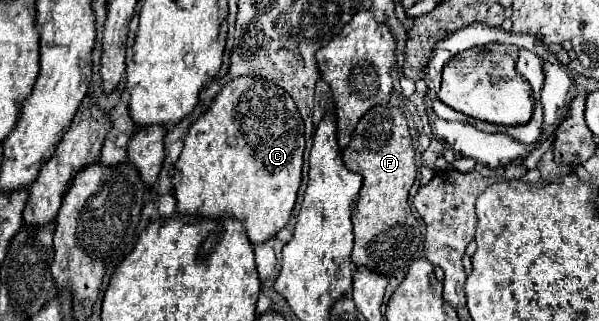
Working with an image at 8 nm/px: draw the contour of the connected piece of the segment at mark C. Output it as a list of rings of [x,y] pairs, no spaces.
[[[235,78],[217,94],[211,108],[189,128],[185,136],[185,146],[173,172],[177,212],[213,220],[235,218],[245,226],[253,246],[263,244],[277,236],[291,218],[301,182],[303,150],[303,120],[291,96],[267,78]]]

